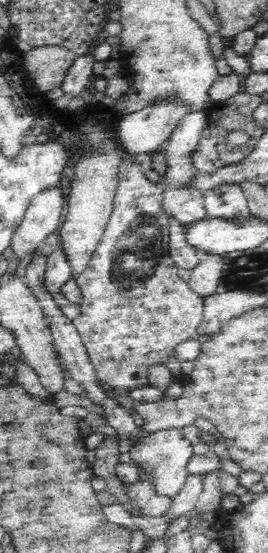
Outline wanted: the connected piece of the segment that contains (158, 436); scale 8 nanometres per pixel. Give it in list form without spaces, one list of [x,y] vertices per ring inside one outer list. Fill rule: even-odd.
[[[182,428],[158,429],[140,438],[130,449],[136,466],[144,467],[154,475],[154,485],[160,493],[173,496],[182,488],[188,474],[188,462],[194,456],[193,441],[188,440]]]

